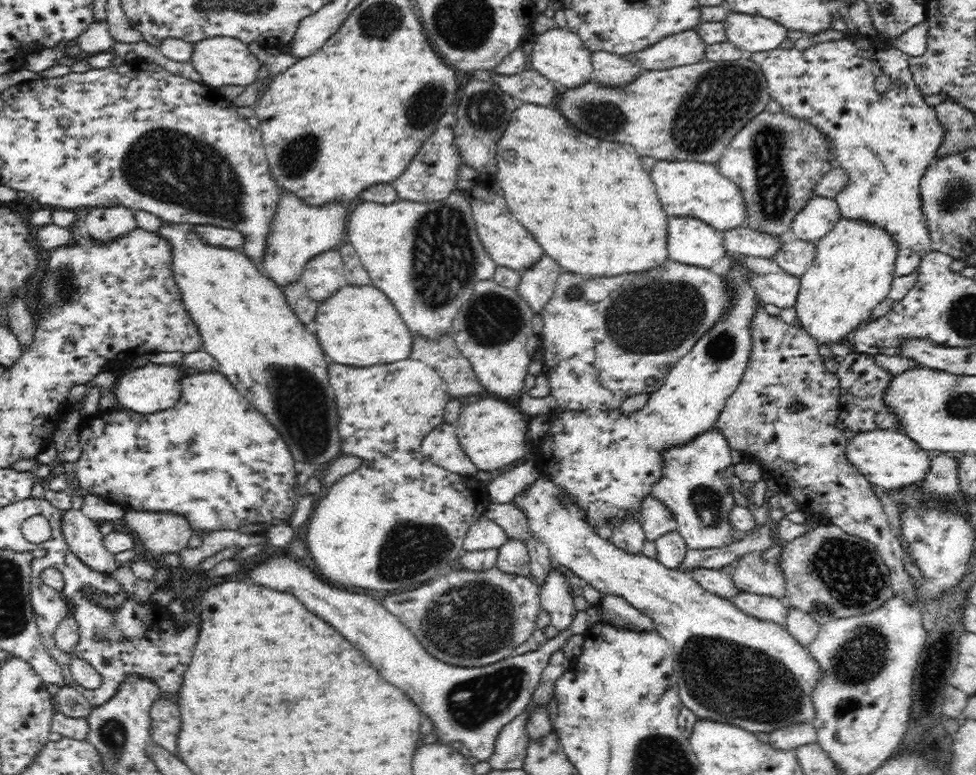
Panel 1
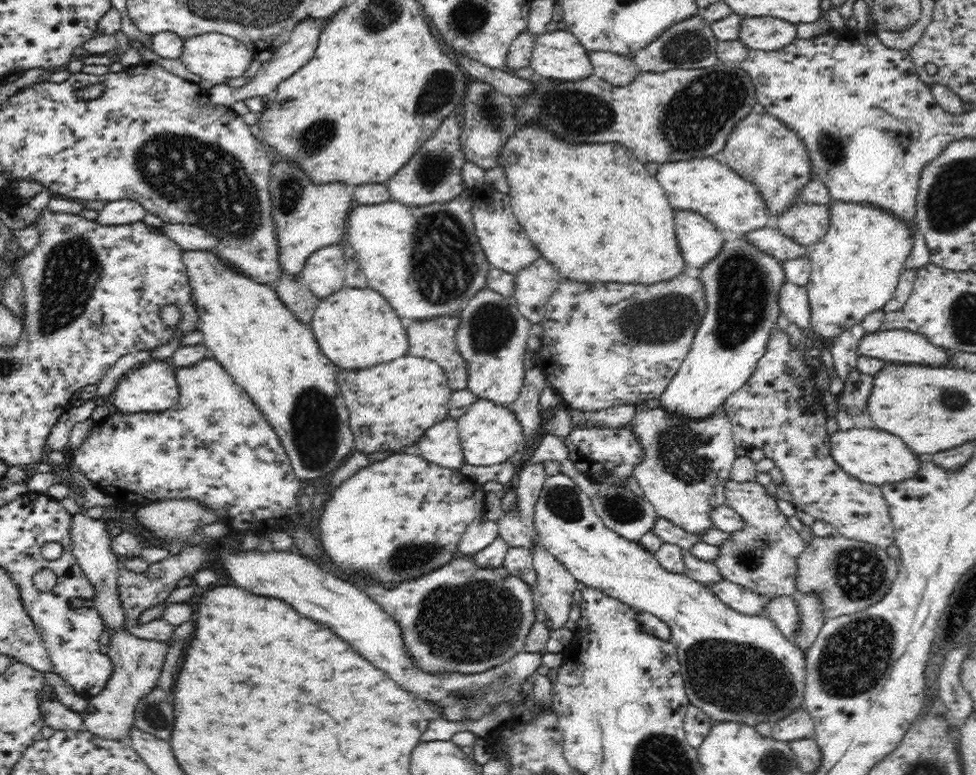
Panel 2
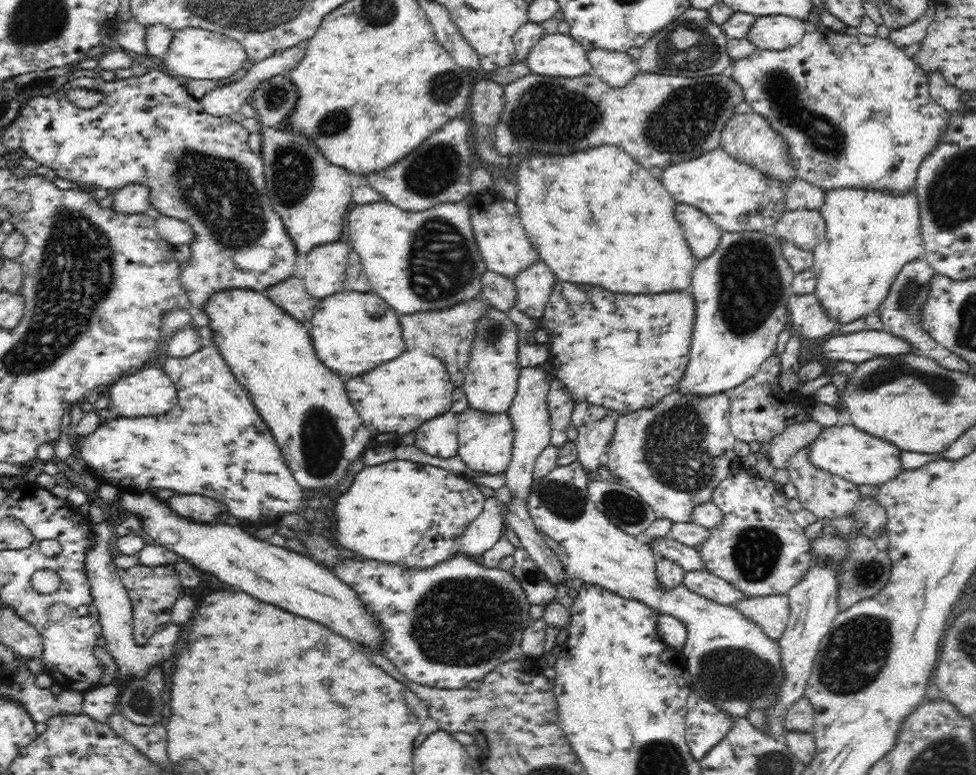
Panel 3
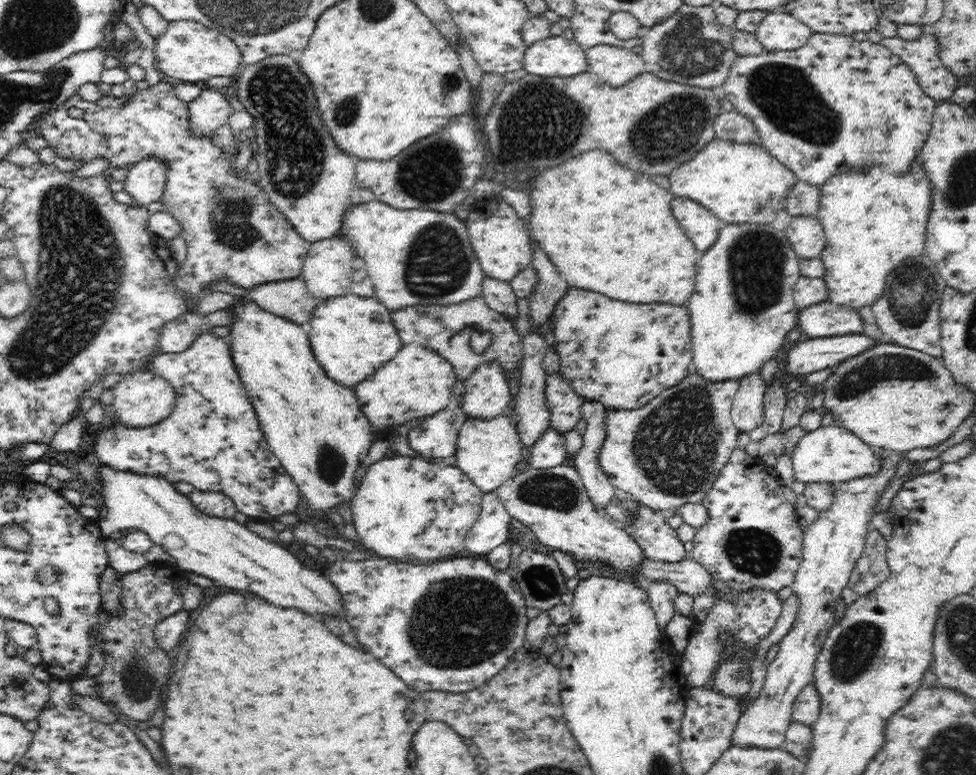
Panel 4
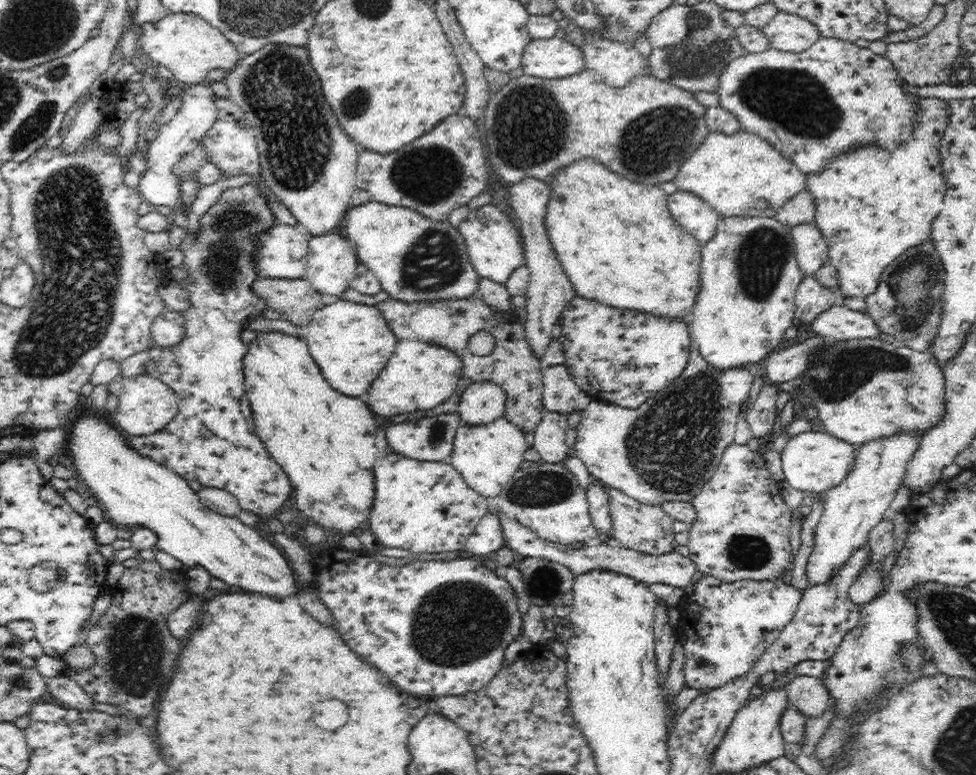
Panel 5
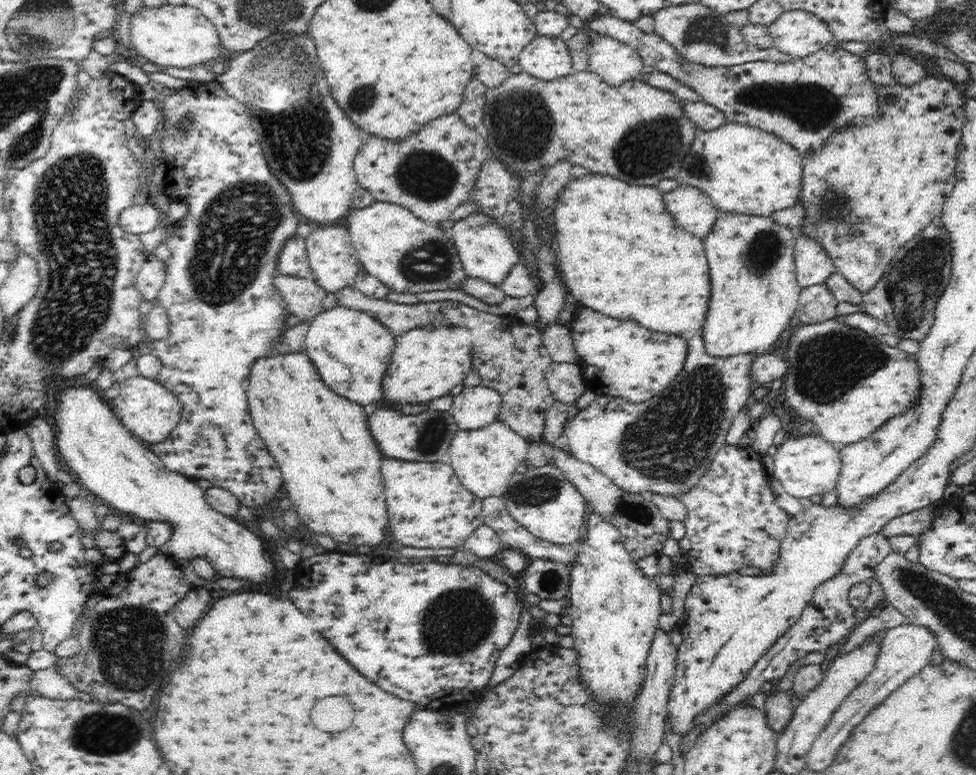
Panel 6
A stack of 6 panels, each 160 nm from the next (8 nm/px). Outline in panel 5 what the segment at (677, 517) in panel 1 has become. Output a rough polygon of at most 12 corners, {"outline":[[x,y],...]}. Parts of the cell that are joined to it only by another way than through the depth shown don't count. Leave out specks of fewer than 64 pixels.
{"outline":[[691,348],[639,408],[592,398],[571,454],[642,504],[690,502],[755,381]]}

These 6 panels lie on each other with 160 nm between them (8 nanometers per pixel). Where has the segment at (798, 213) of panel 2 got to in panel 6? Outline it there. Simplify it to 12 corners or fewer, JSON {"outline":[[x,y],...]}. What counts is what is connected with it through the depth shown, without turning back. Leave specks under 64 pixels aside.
{"outline":[[803,232],[794,242],[800,288],[836,272],[822,245]]}

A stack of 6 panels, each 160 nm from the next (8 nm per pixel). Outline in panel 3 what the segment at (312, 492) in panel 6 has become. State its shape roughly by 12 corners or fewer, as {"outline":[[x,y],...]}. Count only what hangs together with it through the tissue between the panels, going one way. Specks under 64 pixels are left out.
{"outline":[[214,293],[212,342],[307,494],[370,432],[308,329]]}

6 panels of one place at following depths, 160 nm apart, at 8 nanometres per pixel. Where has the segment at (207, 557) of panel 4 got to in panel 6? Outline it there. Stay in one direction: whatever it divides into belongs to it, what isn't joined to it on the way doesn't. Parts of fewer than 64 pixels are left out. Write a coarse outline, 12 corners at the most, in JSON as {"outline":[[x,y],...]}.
{"outline":[[95,384],[64,386],[56,448],[77,484],[169,522],[160,553],[274,578],[256,534],[168,470]]}

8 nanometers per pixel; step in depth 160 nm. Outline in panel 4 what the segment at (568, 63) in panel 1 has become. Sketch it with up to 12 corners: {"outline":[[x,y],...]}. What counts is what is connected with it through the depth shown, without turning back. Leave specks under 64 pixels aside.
{"outline":[[549,36],[531,44],[523,69],[541,77],[586,72],[584,48]]}

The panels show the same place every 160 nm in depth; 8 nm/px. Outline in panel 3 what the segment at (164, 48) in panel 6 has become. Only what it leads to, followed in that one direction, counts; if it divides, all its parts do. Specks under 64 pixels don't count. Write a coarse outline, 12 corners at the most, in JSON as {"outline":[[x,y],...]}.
{"outline":[[188,26],[162,61],[184,81],[228,78],[248,64],[237,40]]}

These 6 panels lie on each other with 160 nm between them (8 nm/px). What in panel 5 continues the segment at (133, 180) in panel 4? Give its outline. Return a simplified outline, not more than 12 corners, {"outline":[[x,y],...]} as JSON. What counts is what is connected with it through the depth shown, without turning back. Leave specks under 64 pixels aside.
{"outline":[[188,87],[176,115],[151,136],[137,191],[174,207],[172,168],[214,124],[216,95]]}

